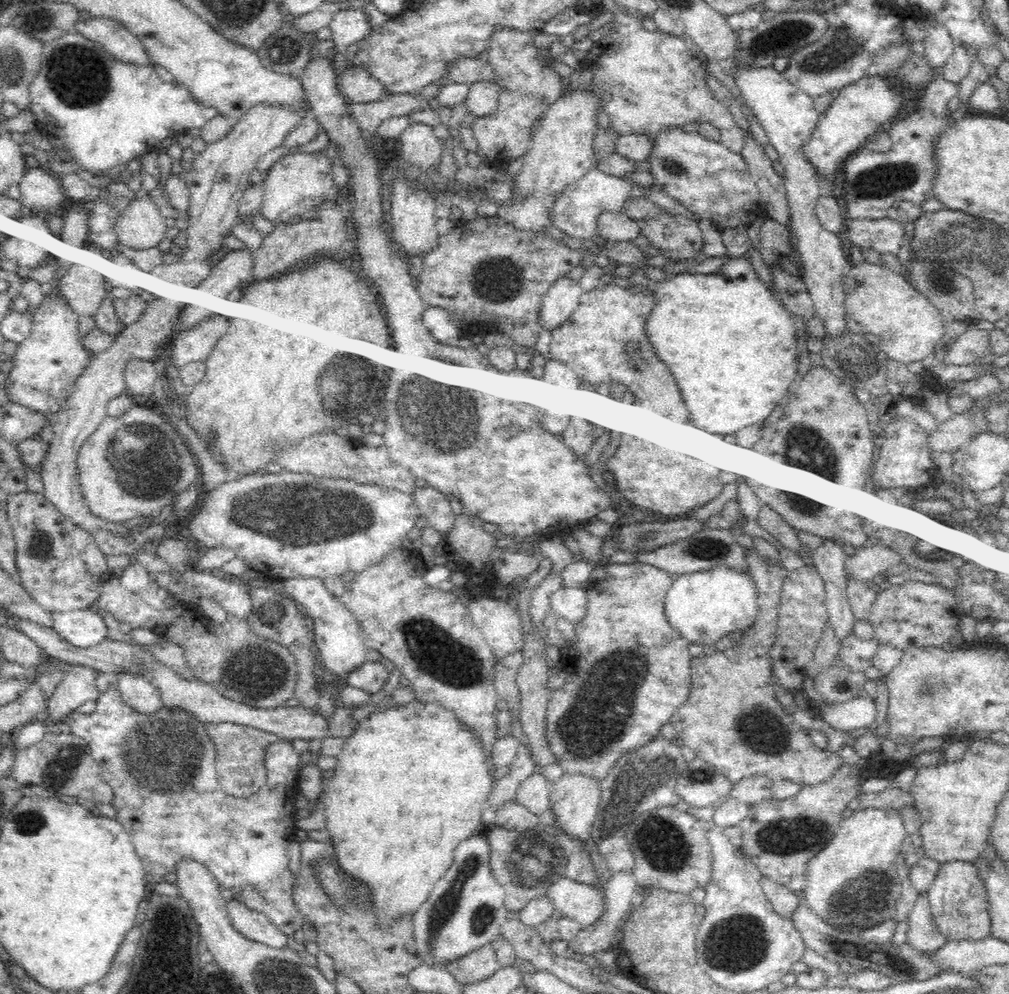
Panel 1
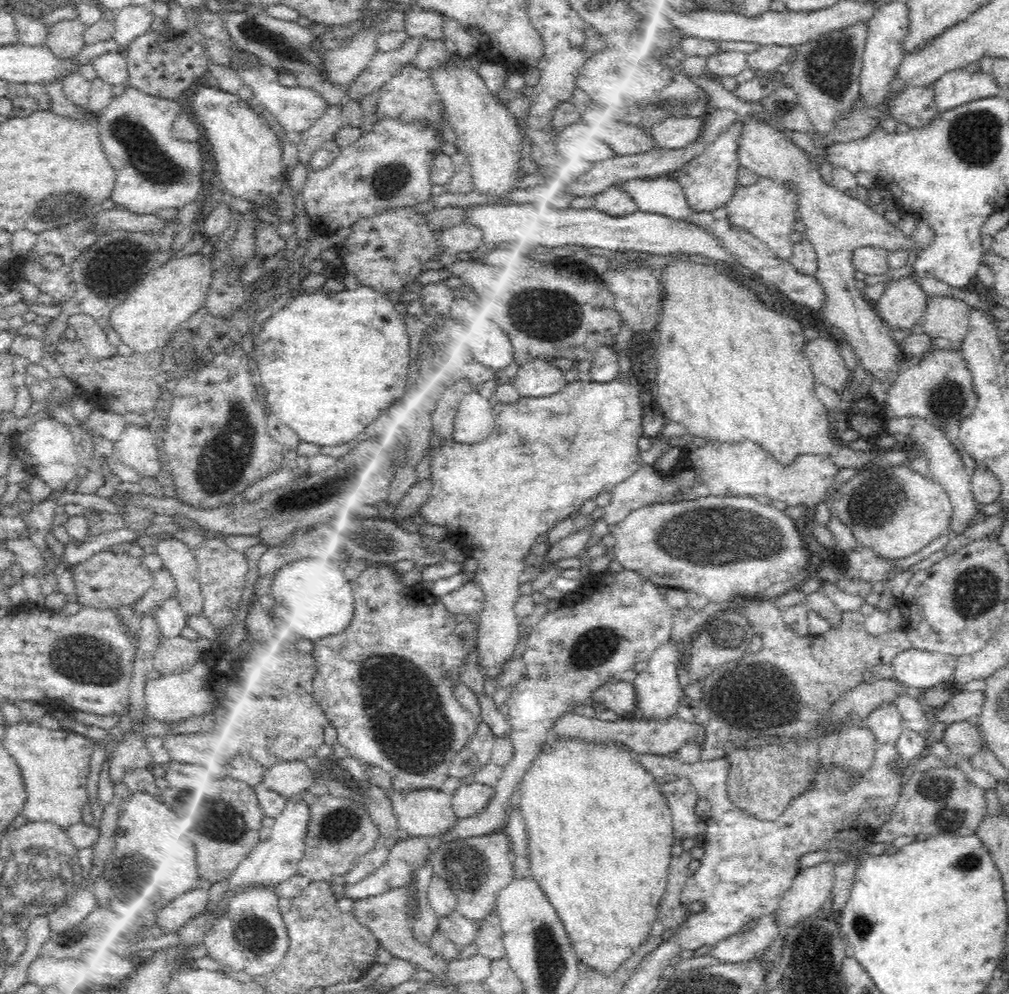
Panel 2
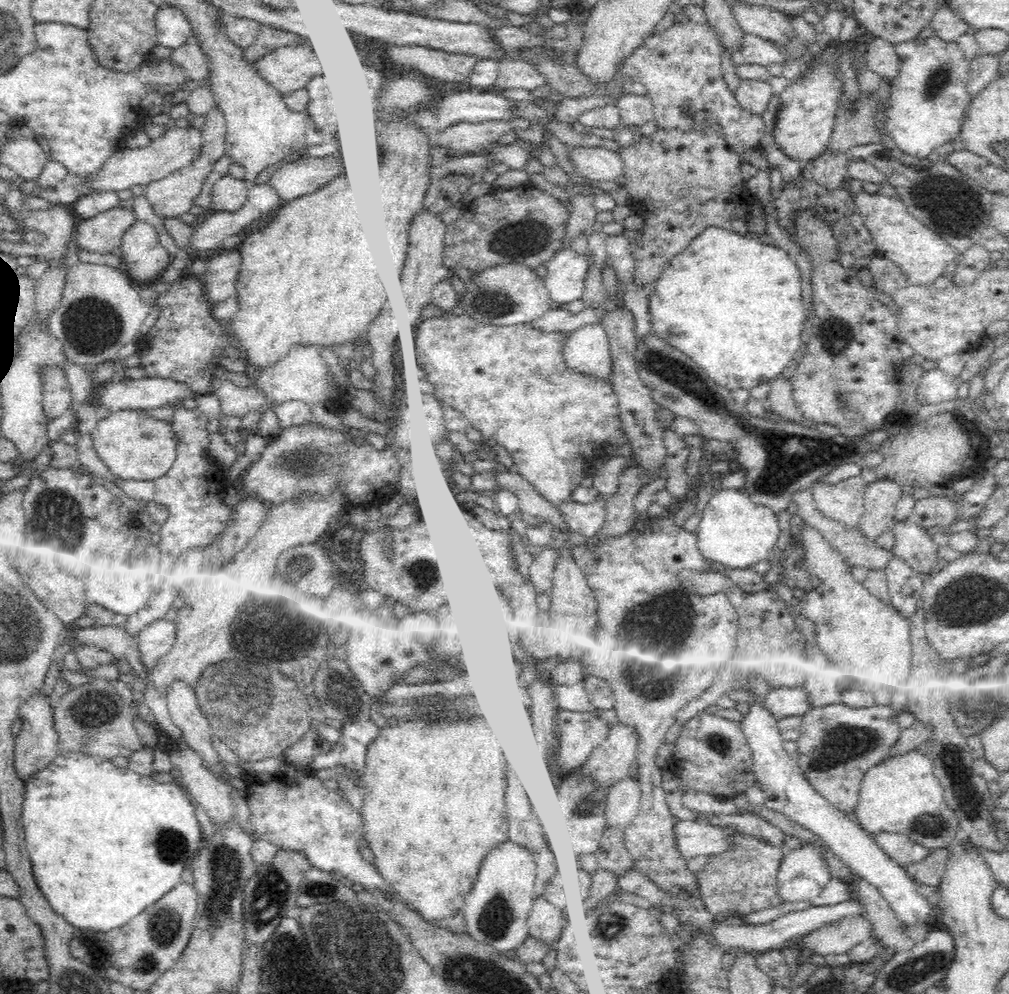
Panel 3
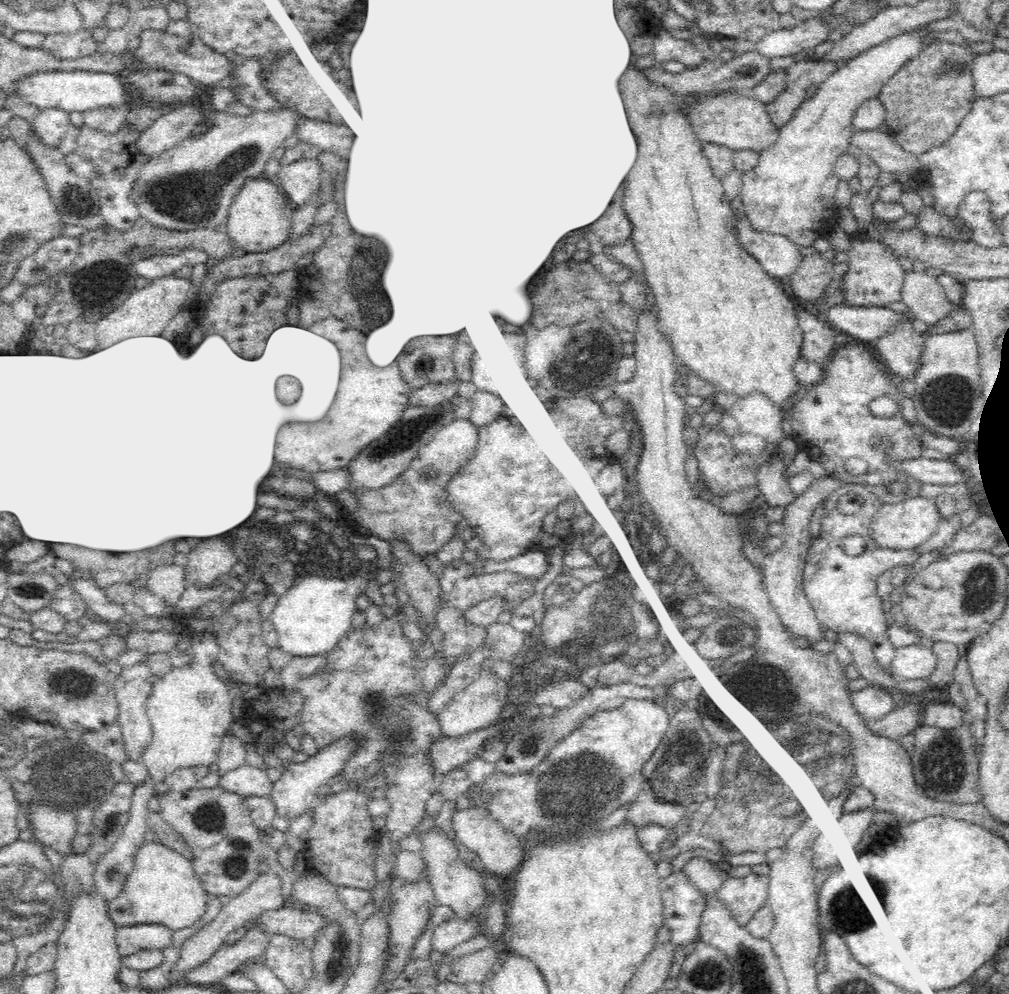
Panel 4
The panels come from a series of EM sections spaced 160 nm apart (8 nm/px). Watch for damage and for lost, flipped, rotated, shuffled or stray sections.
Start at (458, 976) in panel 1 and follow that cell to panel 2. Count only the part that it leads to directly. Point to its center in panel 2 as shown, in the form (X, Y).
(501, 982)

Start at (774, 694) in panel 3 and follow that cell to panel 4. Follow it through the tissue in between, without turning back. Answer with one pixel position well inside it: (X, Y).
(244, 780)

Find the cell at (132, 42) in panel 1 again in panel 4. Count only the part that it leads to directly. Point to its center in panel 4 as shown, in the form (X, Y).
(998, 71)

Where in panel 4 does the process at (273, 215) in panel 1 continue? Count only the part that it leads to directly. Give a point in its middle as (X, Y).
(791, 191)

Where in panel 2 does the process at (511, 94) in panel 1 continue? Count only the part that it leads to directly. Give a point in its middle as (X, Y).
(568, 43)

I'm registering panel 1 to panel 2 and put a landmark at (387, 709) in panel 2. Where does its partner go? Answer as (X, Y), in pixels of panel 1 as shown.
(622, 705)

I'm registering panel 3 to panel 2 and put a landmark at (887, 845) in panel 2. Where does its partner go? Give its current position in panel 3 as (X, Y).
(144, 776)

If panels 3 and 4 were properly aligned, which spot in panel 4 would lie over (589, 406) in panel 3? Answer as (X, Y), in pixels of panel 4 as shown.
(460, 490)

